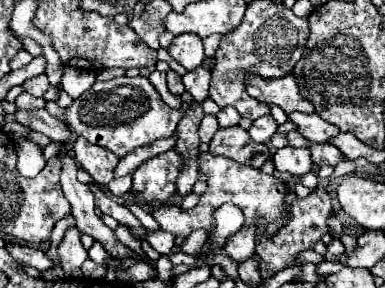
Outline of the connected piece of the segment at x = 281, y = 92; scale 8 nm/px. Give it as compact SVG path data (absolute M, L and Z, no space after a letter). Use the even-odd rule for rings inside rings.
M292 74L278 78L278 80L264 80L260 76L248 78L248 86L246 86L248 94L252 98L256 98L258 102L266 102L266 104L276 104L280 106L286 114L292 112L304 112L304 114L314 114L314 106L304 100L298 92L298 84L294 80Z

